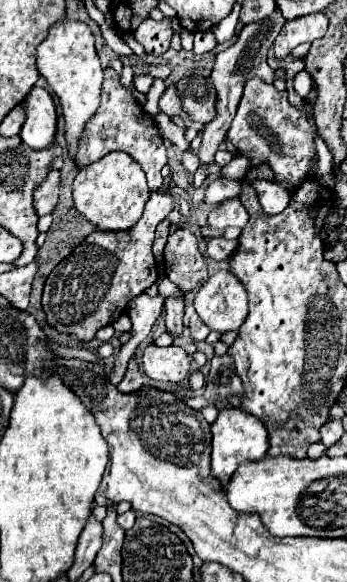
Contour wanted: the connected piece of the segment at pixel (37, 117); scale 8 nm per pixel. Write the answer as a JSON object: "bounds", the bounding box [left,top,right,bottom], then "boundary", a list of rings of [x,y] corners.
{"bounds":[19,87,57,151],"boundary":[[[33,87],[25,101],[27,119],[19,133],[23,143],[27,143],[35,151],[51,147],[57,135],[57,113],[51,95],[41,87]]]}

